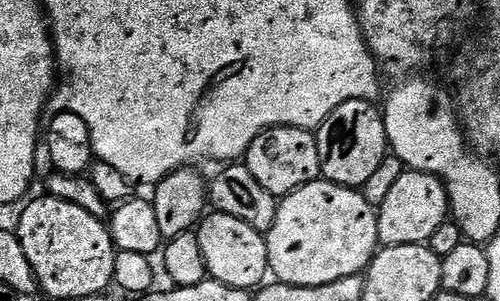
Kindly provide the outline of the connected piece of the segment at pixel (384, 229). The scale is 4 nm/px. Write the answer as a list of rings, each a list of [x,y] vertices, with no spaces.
[[[406,170],[398,182],[386,194],[385,200],[378,205],[376,217],[378,218],[378,238],[385,248],[390,246],[414,246],[415,244],[428,244],[434,238],[434,230],[442,226],[449,219],[448,185],[425,172]]]

